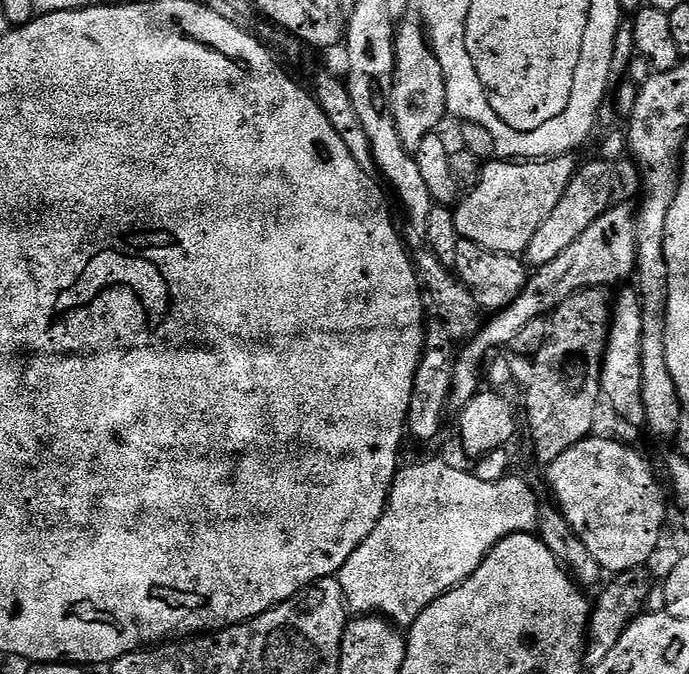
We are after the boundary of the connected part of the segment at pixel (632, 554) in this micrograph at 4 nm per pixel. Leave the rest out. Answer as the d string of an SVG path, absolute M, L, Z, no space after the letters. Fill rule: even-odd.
M596 439L570 446L566 454L547 465L555 503L605 573L645 567L664 532L664 496L647 462L634 449L616 440Z

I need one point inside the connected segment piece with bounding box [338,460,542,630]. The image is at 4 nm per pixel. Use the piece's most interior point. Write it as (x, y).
(440, 522)

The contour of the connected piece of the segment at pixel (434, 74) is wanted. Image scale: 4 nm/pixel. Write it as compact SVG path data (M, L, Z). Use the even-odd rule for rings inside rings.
M404 18L404 19L412 19L412 20L404 20L399 21L398 29L396 31L396 45L394 45L394 54L396 55L396 69L394 70L394 78L392 79L392 113L394 114L394 126L397 127L398 130L398 138L402 140L402 146L408 148L409 150L416 149L419 144L426 137L433 135L437 131L436 128L439 126L443 120L446 120L448 116L448 103L446 102L446 78L442 74L442 62L438 62L438 58L434 54L434 50L432 49L432 45L428 42L428 34L427 31L421 23L419 19L416 18Z

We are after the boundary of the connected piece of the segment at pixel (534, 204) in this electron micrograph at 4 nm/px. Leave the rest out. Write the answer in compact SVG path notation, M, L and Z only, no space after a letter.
M575 155L554 156L551 160L513 162L493 159L480 169L480 181L455 205L456 225L461 238L478 242L486 250L495 252L527 253L530 238L538 226L554 214L554 206L562 202L566 186L576 174L578 161Z

